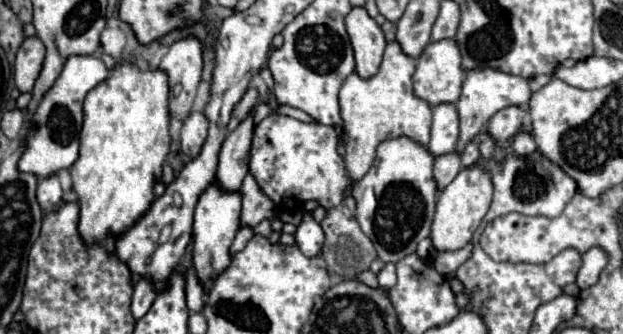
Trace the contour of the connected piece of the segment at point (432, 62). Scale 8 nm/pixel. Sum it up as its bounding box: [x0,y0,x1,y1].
[413,40,465,108]

